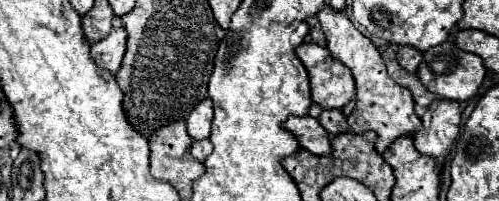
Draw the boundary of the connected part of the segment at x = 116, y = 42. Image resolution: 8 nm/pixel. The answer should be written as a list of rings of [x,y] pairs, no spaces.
[[[117,26],[109,32],[109,36],[91,46],[91,58],[111,74],[117,74],[125,54],[125,44],[127,44],[127,32],[121,26]]]

